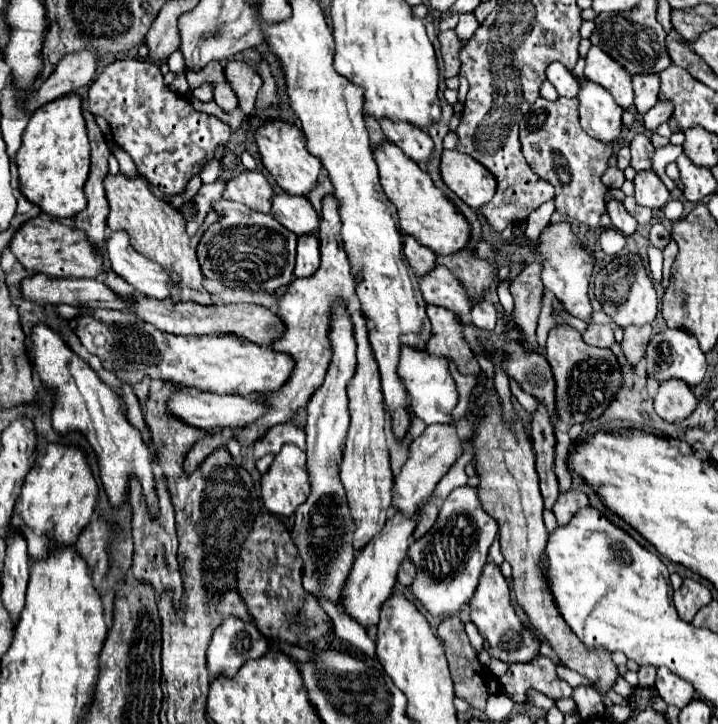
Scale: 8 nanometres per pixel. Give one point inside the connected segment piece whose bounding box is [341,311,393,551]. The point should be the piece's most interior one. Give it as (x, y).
(365, 472)

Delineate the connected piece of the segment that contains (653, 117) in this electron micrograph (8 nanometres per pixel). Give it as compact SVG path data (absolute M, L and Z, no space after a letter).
M659 101L651 111L647 111L647 113L643 115L643 127L645 127L645 131L655 131L657 125L661 125L663 121L669 119L671 111L673 111L673 105L671 105L671 103Z

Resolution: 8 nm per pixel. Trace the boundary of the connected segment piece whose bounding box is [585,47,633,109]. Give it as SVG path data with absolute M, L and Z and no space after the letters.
M591 47L585 59L585 77L601 87L605 87L619 107L629 109L633 105L633 89L631 89L631 75L621 69L607 53L599 47Z

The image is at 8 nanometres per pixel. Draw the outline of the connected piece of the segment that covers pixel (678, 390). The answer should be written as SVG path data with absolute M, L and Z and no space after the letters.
M671 379L661 383L659 393L655 397L655 413L661 419L669 423L683 421L693 413L695 407L697 407L697 397L683 381Z

